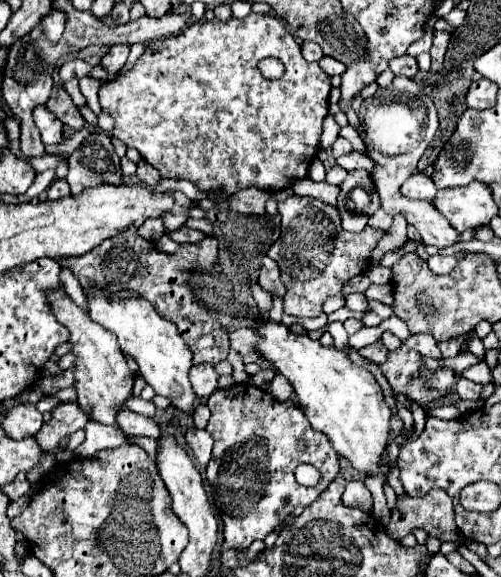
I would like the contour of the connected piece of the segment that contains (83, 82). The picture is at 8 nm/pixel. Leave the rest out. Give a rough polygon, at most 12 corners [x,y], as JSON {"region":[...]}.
{"region":[[80,79],[80,91],[94,115],[100,115],[98,87],[104,81]]}

